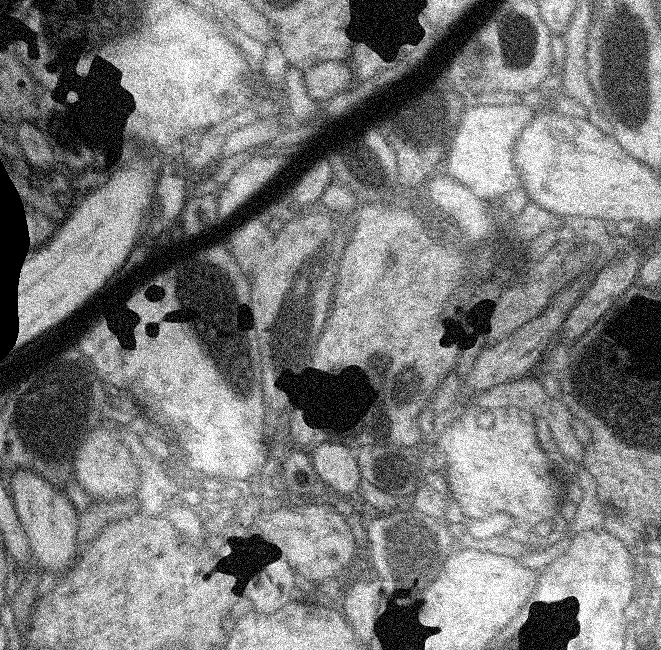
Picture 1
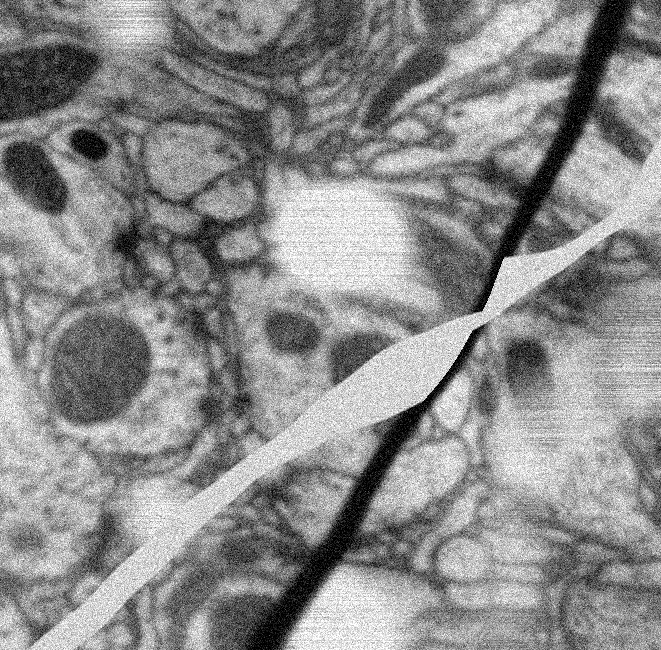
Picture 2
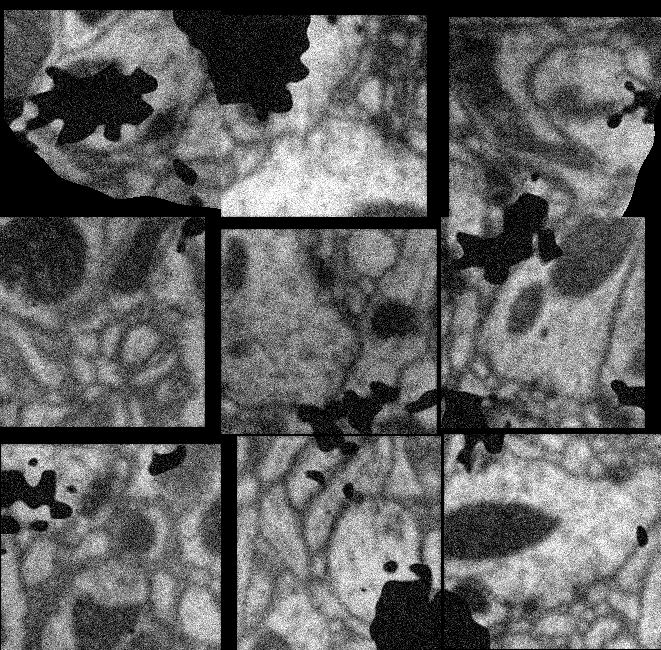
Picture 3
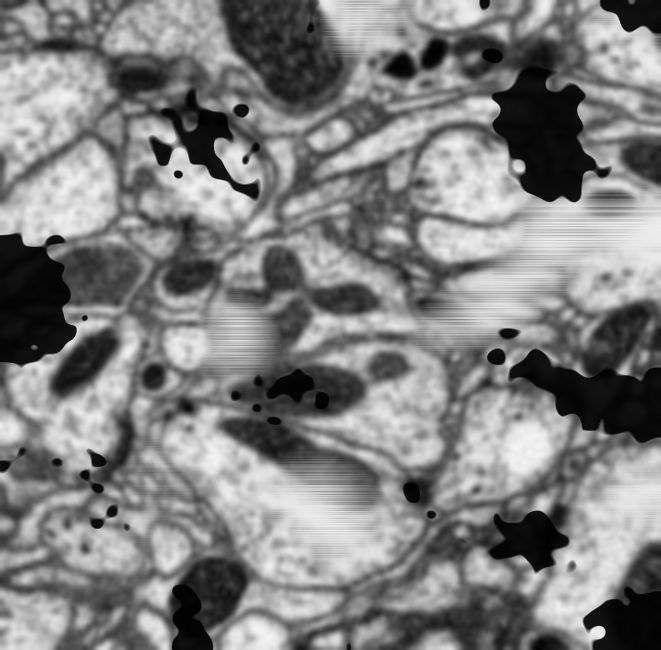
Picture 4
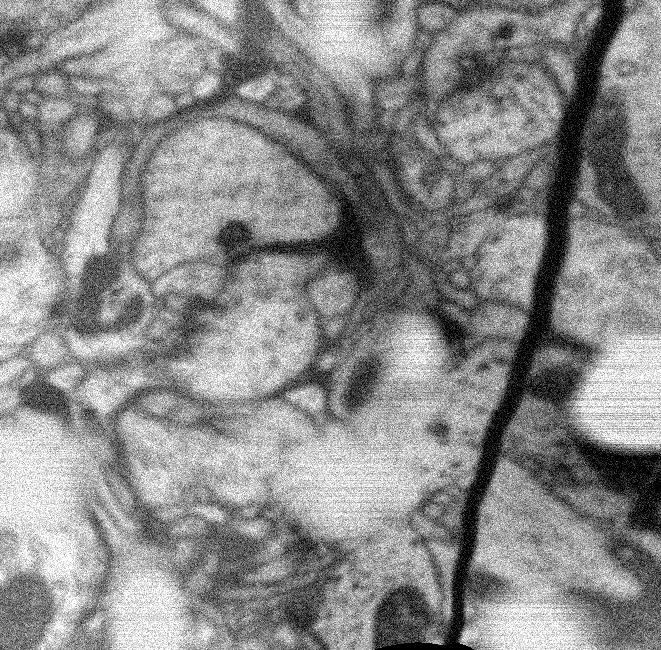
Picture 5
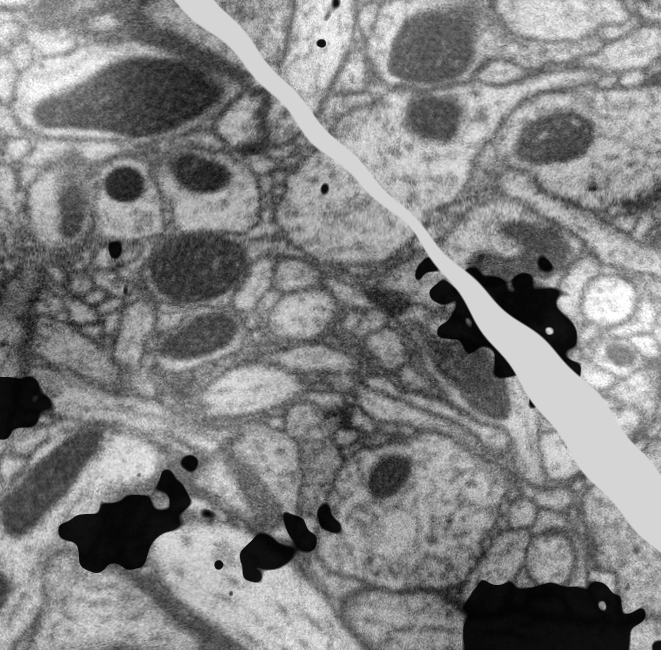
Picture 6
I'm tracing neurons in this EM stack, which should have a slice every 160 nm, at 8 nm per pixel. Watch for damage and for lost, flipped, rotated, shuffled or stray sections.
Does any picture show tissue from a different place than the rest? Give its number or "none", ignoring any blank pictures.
5

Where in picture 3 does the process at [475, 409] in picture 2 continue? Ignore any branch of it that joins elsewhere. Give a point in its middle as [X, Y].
[479, 611]

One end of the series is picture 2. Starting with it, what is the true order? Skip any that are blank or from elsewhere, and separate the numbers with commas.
2, 3, 4, 1, 6

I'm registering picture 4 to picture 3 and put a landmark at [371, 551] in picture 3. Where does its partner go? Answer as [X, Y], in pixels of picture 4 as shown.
[469, 179]

